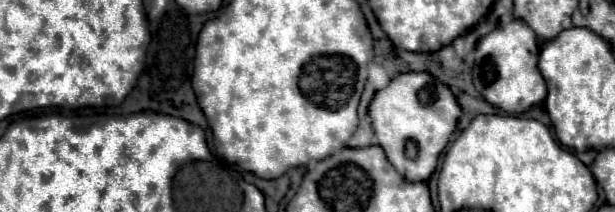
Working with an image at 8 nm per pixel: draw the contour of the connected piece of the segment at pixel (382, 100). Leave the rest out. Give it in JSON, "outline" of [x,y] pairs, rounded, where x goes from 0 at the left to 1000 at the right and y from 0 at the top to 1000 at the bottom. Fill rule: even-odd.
{"outline":[[[655,344],[639,363],[626,420],[610,439],[600,552],[613,665],[646,816],[662,854],[694,854],[743,599],[750,505],[730,410],[707,382],[698,344]]]}

